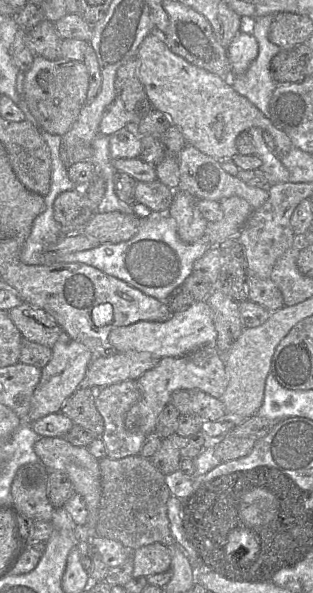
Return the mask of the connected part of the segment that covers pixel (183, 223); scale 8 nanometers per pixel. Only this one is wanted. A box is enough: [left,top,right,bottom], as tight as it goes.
[168,189,208,243]

